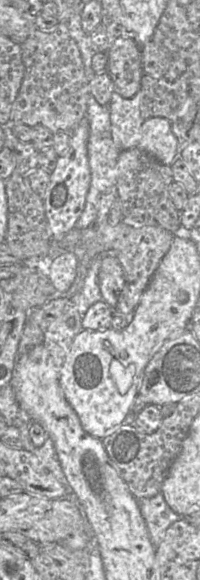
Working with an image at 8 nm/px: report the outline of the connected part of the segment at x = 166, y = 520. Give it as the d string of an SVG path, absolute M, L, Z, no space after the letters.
M161 492L151 498L140 499L138 502L150 539L157 547L163 540L168 527L182 516L170 508Z

